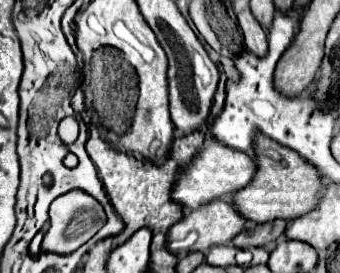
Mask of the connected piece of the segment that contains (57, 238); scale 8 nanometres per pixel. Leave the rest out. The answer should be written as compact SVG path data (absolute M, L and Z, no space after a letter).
M68 191L60 197L56 197L50 205L50 227L44 235L42 241L42 251L44 253L58 253L58 255L68 255L72 251L76 251L80 245L84 245L86 241L90 241L106 223L106 213L102 209L102 205L92 199L92 195L88 195L86 191Z

